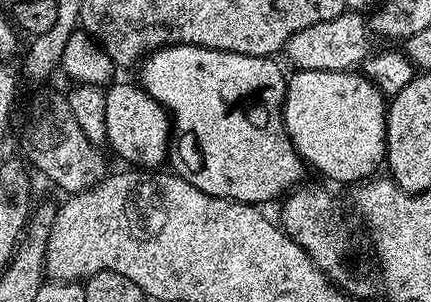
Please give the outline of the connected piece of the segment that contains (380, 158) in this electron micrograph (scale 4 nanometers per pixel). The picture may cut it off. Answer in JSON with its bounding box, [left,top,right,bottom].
[283,69,388,184]

